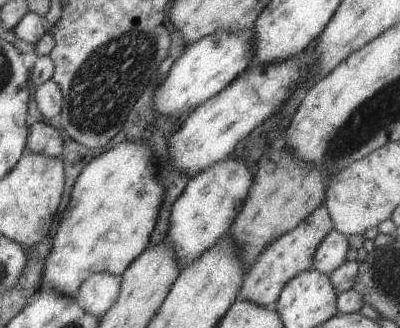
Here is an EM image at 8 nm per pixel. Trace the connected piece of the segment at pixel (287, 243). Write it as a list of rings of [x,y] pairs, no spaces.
[[[322,203],[311,211],[306,219],[302,219],[294,229],[277,237],[265,250],[256,258],[252,267],[243,275],[239,287],[244,300],[253,301],[258,305],[272,308],[277,301],[280,291],[286,282],[297,273],[311,269],[313,255],[318,244],[324,236],[333,229],[333,223],[328,215],[326,206]]]

